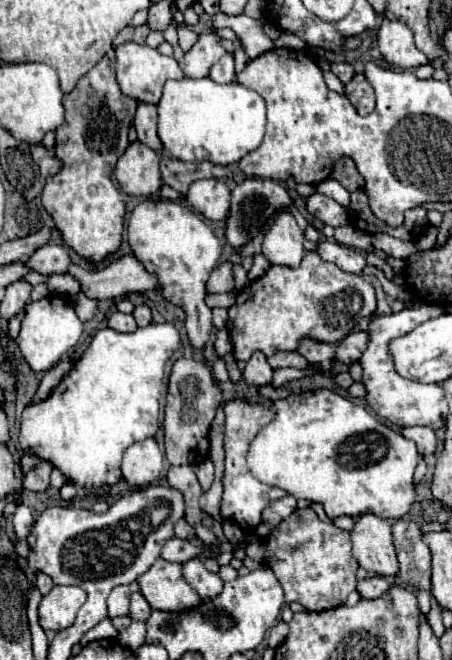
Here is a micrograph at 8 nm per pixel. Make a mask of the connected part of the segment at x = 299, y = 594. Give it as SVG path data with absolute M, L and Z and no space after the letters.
M304 508L302 526L298 522L292 524L292 528L294 530L288 530L286 526L284 534L274 532L264 544L266 564L280 578L286 602L300 602L306 610L316 612L344 604L348 594L356 590L358 570L358 562L352 556L350 532L340 530L332 522L322 522L312 508Z

